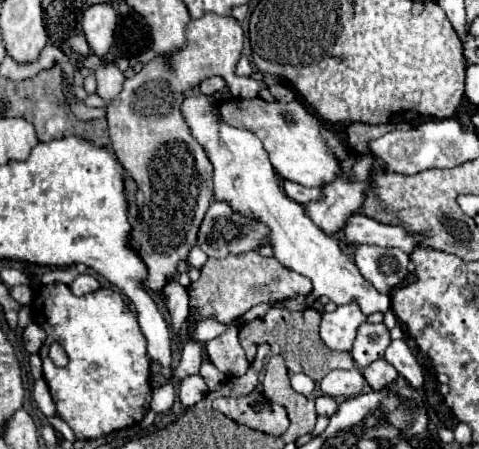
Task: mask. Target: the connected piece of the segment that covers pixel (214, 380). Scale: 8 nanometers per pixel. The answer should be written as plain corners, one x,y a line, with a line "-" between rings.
204,358
202,360
202,366
200,366
200,376
204,378
204,382
208,384
208,388
210,390
216,390
218,386
222,386
222,382
226,380
226,376
208,360
208,358

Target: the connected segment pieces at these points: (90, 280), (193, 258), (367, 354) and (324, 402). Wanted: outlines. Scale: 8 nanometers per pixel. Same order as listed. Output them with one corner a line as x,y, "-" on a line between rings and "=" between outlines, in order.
80,274
80,276
70,284
70,290
72,290
74,296
84,296
84,294
94,292
94,290
98,290
98,288
100,288
100,284
98,284
96,278
90,276
90,274
=
194,246
192,250
190,250
190,256
188,256
188,262
196,268
196,270
202,270
200,266
204,266
206,264
206,260
208,260
208,256
202,252
202,250
198,250
198,246
=
364,322
358,330
358,336
354,340
354,346
350,350
356,366
364,370
370,366
374,360
384,356
384,350
390,344
390,332
386,330
384,324
368,324
=
320,396
320,398
316,398
316,412
318,412
318,414
328,414
328,416
332,416
336,408
338,408
338,402
336,402
334,398
330,398
330,396

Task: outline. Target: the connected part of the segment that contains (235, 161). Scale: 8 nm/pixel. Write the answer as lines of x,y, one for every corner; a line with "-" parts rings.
190,96
182,104
182,114
186,124
192,130
192,136
206,148
208,158
214,166
214,196
216,200
226,200
234,210
246,214
248,218
256,218
270,226
270,244
276,260
310,278
314,284
314,296
328,296
336,306
356,302
362,314
370,316
374,312
386,314
390,310
390,294
378,292
366,278
362,278
358,266
346,256
338,240
326,236
314,222
304,214
302,206
290,200
278,182
274,168
270,166
268,154
262,148
262,142
248,130
230,128
214,114
216,100
212,96

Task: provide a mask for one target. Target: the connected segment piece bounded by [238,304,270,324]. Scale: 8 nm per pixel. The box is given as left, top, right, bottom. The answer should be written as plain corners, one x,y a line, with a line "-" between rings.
258,304
258,306
250,308
244,316
240,316
238,322
240,322
240,324
248,324
248,322
252,322
252,320
256,320
256,318
262,318
262,314
264,314
268,308
270,308
270,304

